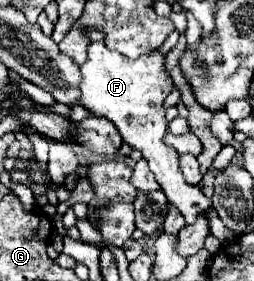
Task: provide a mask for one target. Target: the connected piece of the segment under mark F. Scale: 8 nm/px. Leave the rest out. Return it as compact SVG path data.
M92 42L88 46L88 60L80 66L80 74L82 82L78 84L78 88L82 96L78 104L84 106L92 116L108 118L120 132L122 140L132 150L142 152L168 202L172 202L182 212L186 222L192 224L200 212L212 206L212 202L200 192L200 188L194 188L184 182L182 172L178 168L180 154L163 142L168 122L165 118L166 109L162 108L162 104L174 88L172 78L164 66L164 56L144 54L138 60L130 60L114 50L108 50L104 42Z

